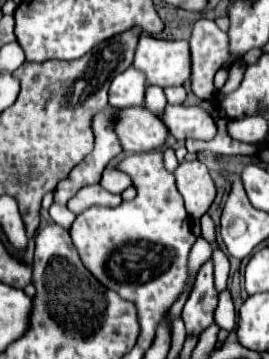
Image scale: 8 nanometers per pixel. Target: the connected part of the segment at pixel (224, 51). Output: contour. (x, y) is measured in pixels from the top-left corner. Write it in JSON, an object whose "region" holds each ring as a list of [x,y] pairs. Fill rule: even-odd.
{"region":[[[199,19],[193,25],[189,43],[191,43],[191,61],[193,61],[191,87],[197,97],[207,101],[215,95],[213,75],[229,59],[227,33],[221,31],[215,25],[215,21]]]}

